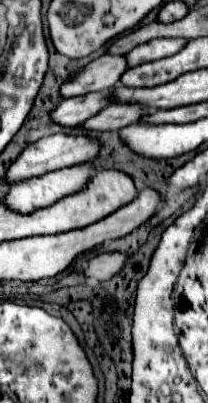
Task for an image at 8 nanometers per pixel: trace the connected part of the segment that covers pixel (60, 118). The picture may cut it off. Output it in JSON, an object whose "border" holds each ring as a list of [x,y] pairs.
{"border":[[[93,92],[85,96],[65,98],[51,112],[51,122],[63,128],[73,128],[85,122],[87,118],[95,116],[107,104],[111,104],[111,100],[107,100],[107,92]]]}

